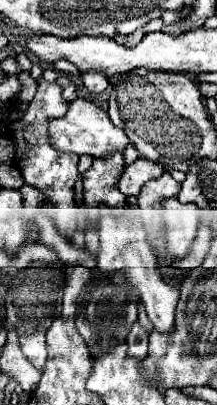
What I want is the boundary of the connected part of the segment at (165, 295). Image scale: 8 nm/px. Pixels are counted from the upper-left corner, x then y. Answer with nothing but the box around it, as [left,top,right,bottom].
[125,268,179,334]

